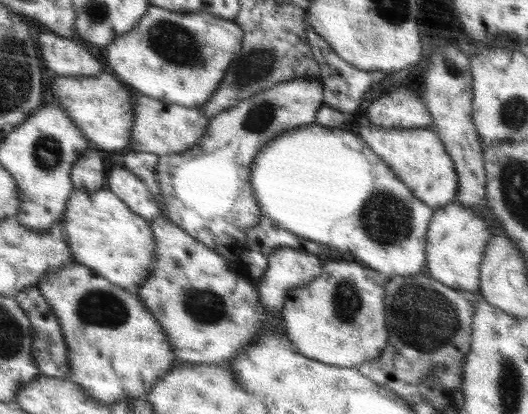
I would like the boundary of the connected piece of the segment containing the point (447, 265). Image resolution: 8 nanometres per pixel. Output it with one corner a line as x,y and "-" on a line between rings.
450,202
435,210
426,231
426,268
428,275
456,290
476,292
480,285
480,263
492,239
492,225
472,208

